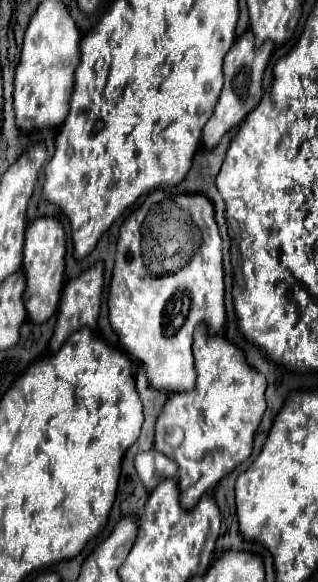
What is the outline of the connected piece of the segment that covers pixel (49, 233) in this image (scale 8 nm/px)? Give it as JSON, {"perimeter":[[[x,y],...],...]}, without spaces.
{"perimeter":[[[39,218],[29,224],[25,232],[23,246],[23,274],[25,274],[25,308],[31,322],[47,322],[55,310],[63,288],[63,270],[65,270],[65,232],[57,218]]]}

